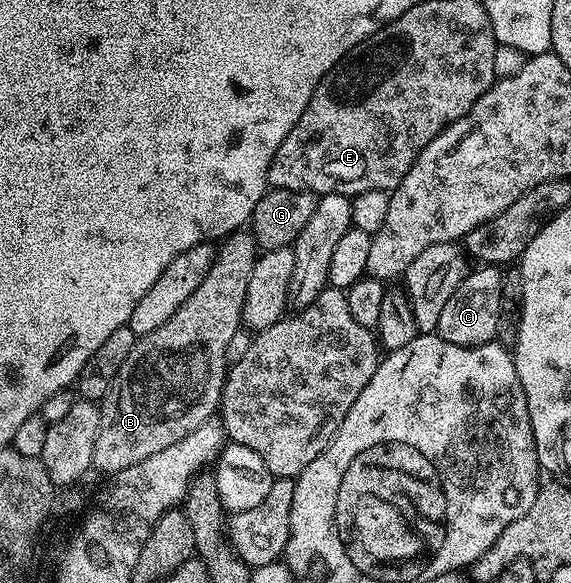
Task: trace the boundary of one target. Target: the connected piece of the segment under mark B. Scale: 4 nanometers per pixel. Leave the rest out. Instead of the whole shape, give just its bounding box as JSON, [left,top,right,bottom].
[92,229,258,473]

